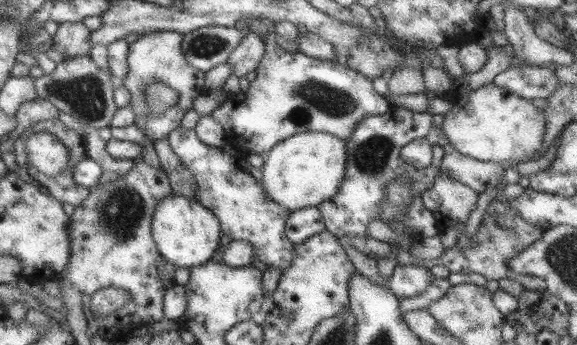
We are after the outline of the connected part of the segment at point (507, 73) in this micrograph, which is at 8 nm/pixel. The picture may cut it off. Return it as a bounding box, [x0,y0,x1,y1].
[493,66,561,100]

